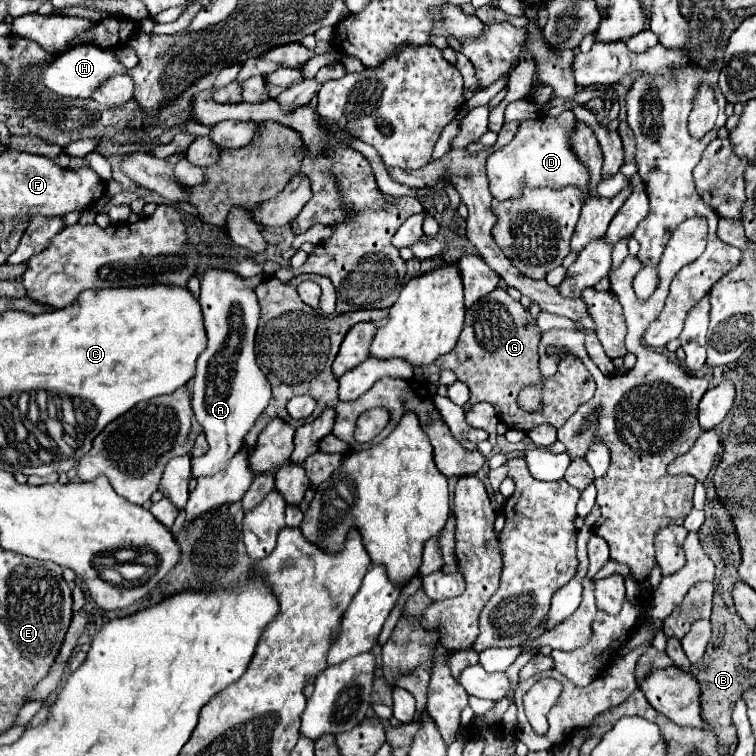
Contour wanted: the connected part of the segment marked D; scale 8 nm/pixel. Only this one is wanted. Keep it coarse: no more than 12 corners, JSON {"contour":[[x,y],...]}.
{"contour":[[570,110],[522,120],[486,160],[490,194],[566,188],[592,198]]}

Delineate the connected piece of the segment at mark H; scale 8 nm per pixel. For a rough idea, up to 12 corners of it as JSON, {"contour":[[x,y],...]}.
{"contour":[[80,44],[42,64],[42,84],[90,98],[124,74],[112,50]]}

